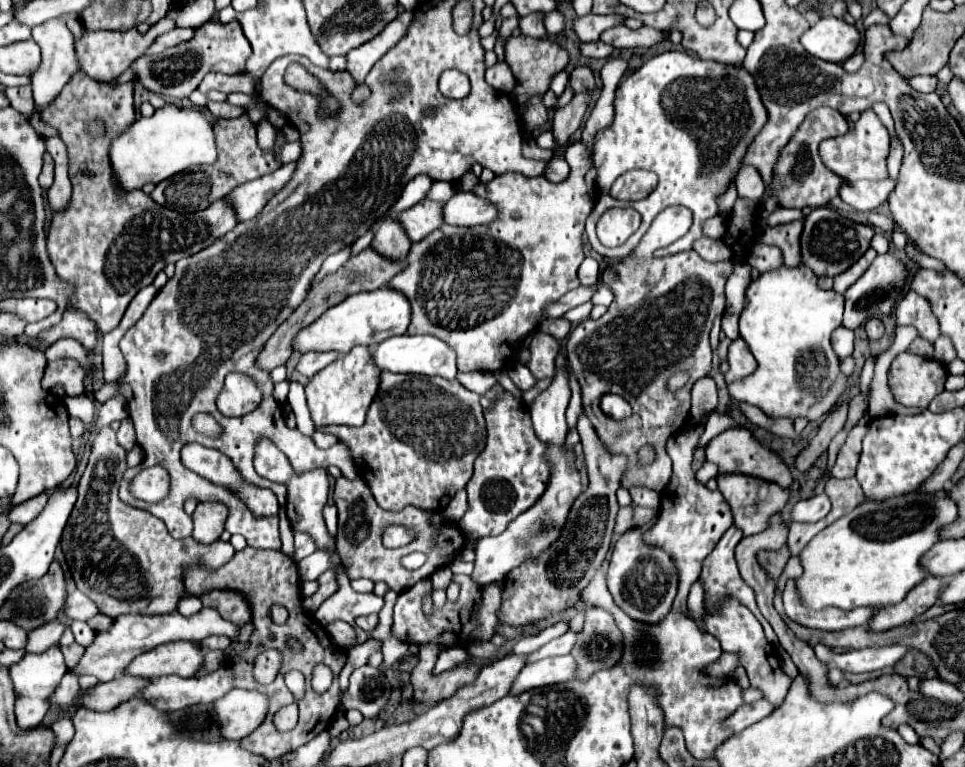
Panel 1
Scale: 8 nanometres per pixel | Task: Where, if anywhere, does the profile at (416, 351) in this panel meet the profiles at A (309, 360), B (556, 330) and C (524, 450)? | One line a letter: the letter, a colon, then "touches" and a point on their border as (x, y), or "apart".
A: apart
B: apart
C: apart

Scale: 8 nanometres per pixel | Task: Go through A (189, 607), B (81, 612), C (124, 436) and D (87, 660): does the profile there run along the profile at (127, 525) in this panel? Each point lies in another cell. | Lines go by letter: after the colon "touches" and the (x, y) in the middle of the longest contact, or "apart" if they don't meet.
A: touches (180, 600)
B: touches (90, 600)
C: touches (119, 443)
D: touches (145, 614)

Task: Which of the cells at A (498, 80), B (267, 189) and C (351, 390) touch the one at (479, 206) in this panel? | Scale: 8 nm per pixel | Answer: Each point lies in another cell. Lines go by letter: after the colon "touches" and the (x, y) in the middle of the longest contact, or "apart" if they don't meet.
A: apart
B: apart
C: apart

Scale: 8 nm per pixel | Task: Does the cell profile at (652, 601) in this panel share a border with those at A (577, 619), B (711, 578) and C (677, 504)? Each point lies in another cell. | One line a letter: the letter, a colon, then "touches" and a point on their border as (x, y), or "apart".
A: apart
B: apart
C: touches (668, 554)

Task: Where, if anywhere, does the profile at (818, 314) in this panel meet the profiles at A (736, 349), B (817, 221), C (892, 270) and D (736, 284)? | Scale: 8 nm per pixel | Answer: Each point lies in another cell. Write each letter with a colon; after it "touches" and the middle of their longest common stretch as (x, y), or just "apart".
A: touches (752, 356)
B: touches (811, 269)
C: touches (843, 308)
D: touches (745, 291)

